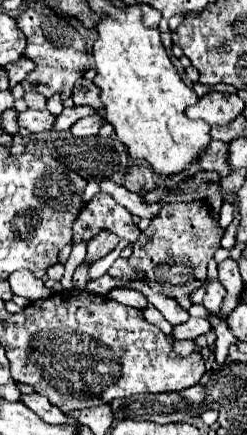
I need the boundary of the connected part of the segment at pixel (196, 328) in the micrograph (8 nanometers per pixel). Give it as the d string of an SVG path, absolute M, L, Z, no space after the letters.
M191 317L187 323L177 325L173 329L173 335L175 335L175 339L197 339L199 335L205 335L209 331L211 331L211 327L209 327L209 323L205 319Z

